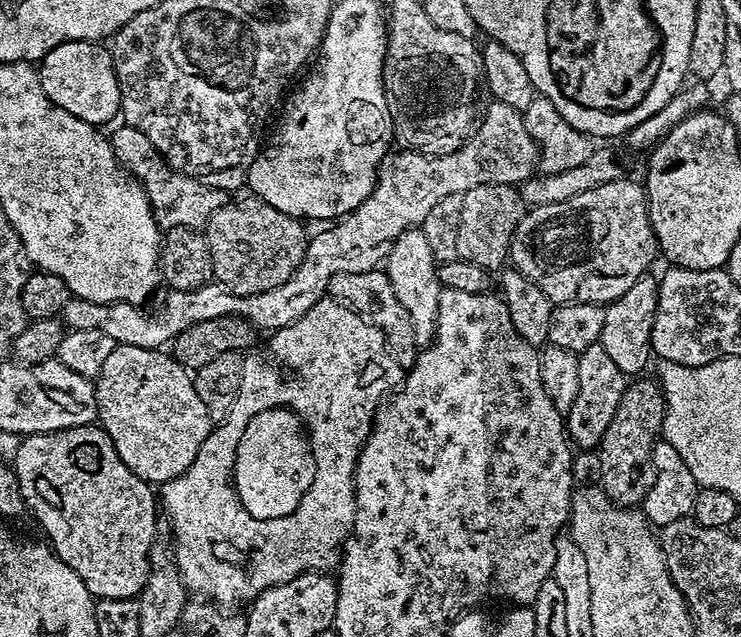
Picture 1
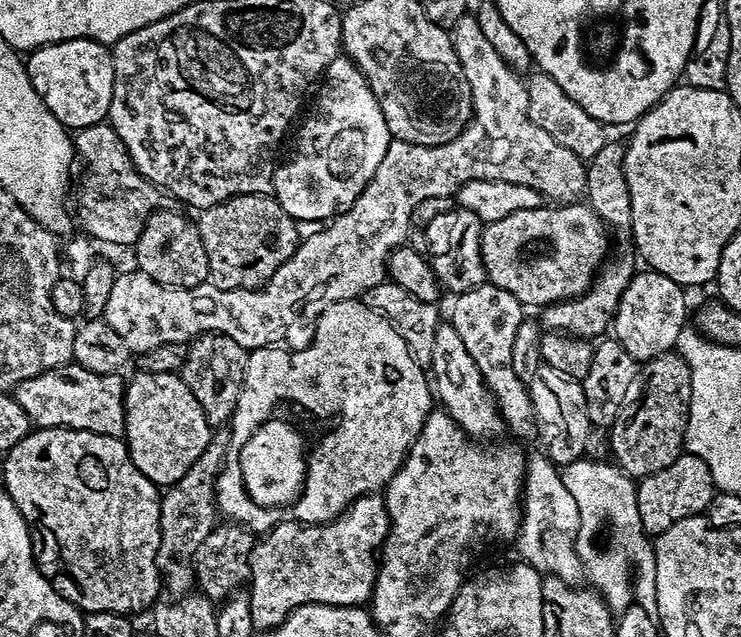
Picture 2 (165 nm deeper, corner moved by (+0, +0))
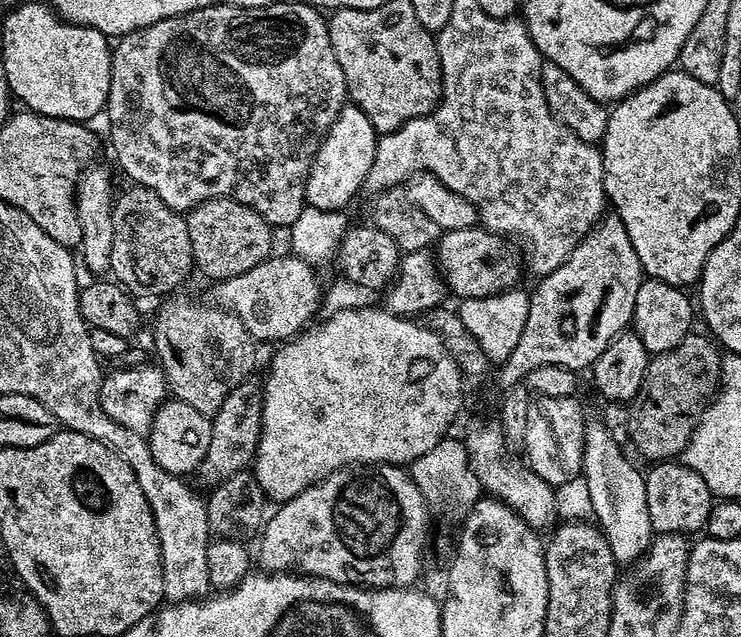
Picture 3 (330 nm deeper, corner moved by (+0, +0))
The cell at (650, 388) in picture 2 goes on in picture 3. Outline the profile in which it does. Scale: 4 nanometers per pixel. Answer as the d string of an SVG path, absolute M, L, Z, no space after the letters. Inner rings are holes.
M689 334L686 338L682 338L682 342L678 342L678 346L674 346L674 350L657 352L649 359L646 378L638 394L630 402L628 438L631 447L636 447L648 462L663 462L679 457L683 453L702 414L708 409L718 391L721 349L707 335L704 335L705 337L696 335Z

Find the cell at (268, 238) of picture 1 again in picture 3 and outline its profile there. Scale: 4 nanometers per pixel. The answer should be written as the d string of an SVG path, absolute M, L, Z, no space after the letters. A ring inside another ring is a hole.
M227 198L207 200L187 213L186 219L195 267L199 271L201 268L212 282L223 282L238 274L246 274L272 256L274 229L249 204Z

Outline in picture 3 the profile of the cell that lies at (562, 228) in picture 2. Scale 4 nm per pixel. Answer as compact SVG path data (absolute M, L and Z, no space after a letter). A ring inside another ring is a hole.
M483 226L444 232L435 245L434 255L447 291L460 300L493 296L521 283L522 253L519 247L509 237L499 236Z

